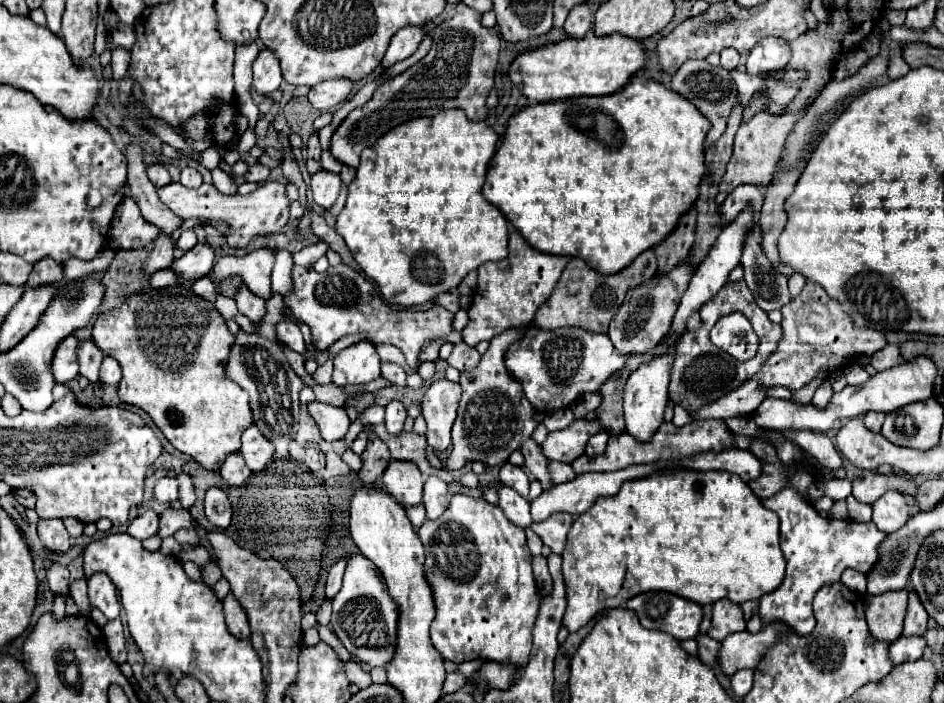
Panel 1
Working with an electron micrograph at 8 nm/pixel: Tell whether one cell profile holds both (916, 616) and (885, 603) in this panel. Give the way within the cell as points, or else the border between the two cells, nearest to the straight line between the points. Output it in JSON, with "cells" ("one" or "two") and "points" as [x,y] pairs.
{"cells":"two","points":[[902,635],[911,590]]}

